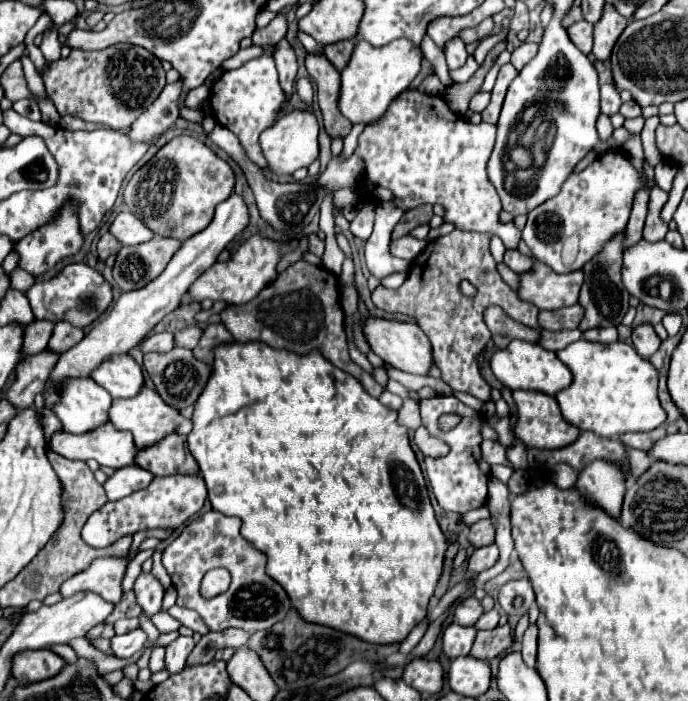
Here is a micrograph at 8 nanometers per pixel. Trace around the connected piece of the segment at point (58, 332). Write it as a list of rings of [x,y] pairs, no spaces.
[[[59,322],[53,328],[53,334],[49,338],[47,348],[51,352],[61,354],[61,352],[67,352],[67,348],[73,348],[73,344],[77,344],[81,340],[83,340],[83,330],[81,328],[75,328],[75,326],[67,324],[67,322]]]

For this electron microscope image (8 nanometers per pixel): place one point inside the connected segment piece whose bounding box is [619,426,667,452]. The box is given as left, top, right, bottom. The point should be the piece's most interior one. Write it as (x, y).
(643, 440)

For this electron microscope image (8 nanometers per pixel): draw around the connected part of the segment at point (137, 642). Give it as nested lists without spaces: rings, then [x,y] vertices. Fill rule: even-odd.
[[[135,628],[133,632],[127,632],[123,636],[113,636],[111,638],[111,648],[113,648],[113,654],[117,658],[129,658],[129,656],[137,654],[137,650],[141,650],[145,642],[147,642],[145,630]]]

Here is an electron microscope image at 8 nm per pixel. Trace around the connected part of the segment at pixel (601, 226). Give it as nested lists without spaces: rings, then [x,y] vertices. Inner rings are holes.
[[[607,152],[589,164],[583,172],[573,172],[557,196],[529,212],[523,240],[529,246],[533,258],[547,264],[555,272],[565,274],[579,270],[613,234],[627,226],[631,202],[639,188],[641,180],[629,158],[623,152]],[[571,236],[577,236],[577,248],[573,256],[567,258],[563,252],[567,252],[567,240]]]

